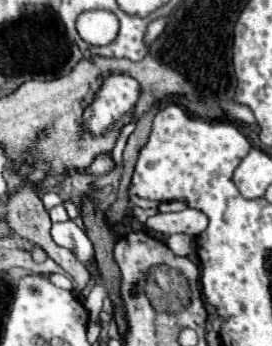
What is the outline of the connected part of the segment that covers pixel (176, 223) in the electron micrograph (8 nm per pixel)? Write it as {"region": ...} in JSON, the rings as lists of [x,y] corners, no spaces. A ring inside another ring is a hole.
{"region":[[[185,208],[183,212],[169,212],[169,214],[157,212],[145,224],[147,228],[161,232],[165,236],[171,234],[199,236],[207,228],[207,216],[197,208]]]}

